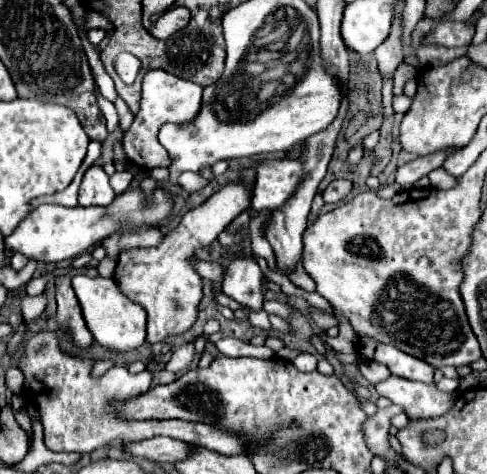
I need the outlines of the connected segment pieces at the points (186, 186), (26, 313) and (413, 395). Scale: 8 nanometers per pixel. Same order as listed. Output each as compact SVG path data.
M185 172L185 174L181 176L179 184L181 184L181 188L183 188L187 194L193 194L193 192L203 190L203 188L209 184L209 180L201 178L199 174L189 174L189 172Z
M45 292L37 296L25 296L21 301L21 313L25 321L30 322L39 318L47 305Z
M389 376L375 384L375 390L389 398L393 404L405 408L409 418L435 418L445 414L453 404L457 392L443 394L435 388L435 384L421 384L413 380L405 380L399 376Z

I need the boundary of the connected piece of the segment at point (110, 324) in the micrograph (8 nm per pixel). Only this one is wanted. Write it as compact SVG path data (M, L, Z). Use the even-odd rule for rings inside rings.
M79 274L73 278L73 290L81 302L83 316L91 334L111 354L131 352L145 342L145 310L125 298L111 278L89 278Z

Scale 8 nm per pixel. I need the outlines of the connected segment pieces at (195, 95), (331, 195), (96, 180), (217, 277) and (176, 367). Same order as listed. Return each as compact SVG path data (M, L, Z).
M149 70L143 76L143 92L141 92L141 108L133 118L131 128L123 136L123 148L129 160L147 170L155 166L169 166L169 154L167 150L159 144L157 132L165 122L175 122L175 124L185 124L191 122L197 116L197 110L201 106L201 92L203 88L197 86L195 82L177 78L165 70Z
M333 180L323 190L323 200L325 200L325 204L337 204L349 194L349 190L351 190L351 182L349 180Z
M93 164L81 182L79 204L81 206L107 206L115 198L113 188L109 186L109 176L99 164Z
M194 258L191 260L191 265L202 278L221 286L225 277L225 270L219 262L205 262Z
M187 342L187 344L181 344L173 350L171 354L171 360L167 363L167 370L171 372L179 372L179 370L185 370L191 362L193 362L193 356L195 356L195 346L193 342Z

